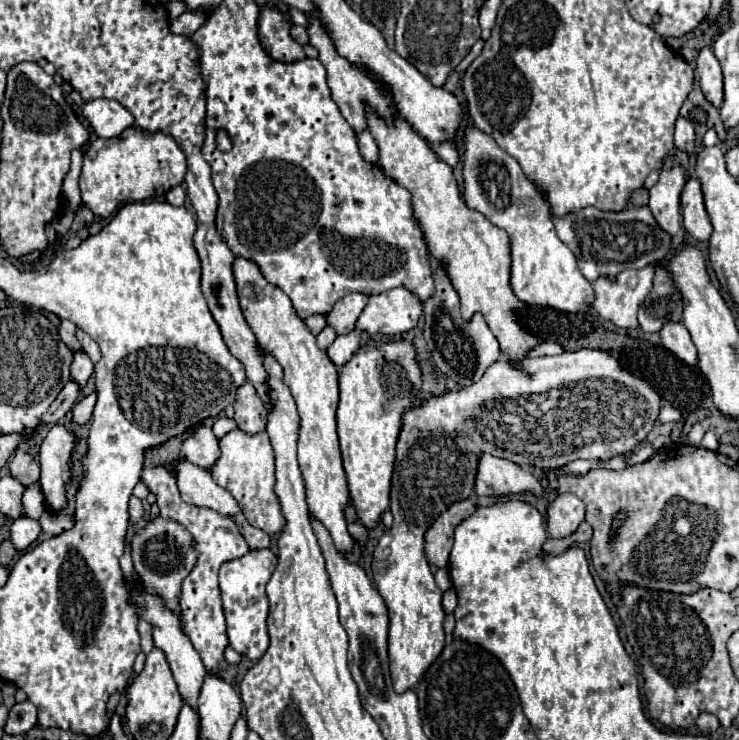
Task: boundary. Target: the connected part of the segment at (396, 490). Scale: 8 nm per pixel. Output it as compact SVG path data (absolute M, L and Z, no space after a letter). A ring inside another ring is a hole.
M579 349L579 351L567 351L555 357L533 357L523 361L521 369L515 369L507 359L499 359L497 363L493 363L485 375L481 377L481 381L463 387L459 391L449 391L441 397L431 397L429 401L425 401L421 407L415 407L411 411L403 413L401 419L401 431L399 431L399 439L397 439L397 459L395 459L395 471L393 471L393 479L391 479L391 513L393 513L393 527L379 539L375 553L373 553L373 581L377 591L381 593L387 609L389 609L389 663L391 663L391 679L393 679L393 689L395 693L405 693L407 689L415 689L417 683L421 681L423 673L431 667L431 663L439 657L439 653L445 647L445 631L443 631L443 617L445 611L441 607L441 595L443 591L437 587L435 577L431 573L430 565L425 559L423 553L423 535L427 531L427 527L431 525L431 521L435 521L435 517L449 507L449 503L455 503L459 499L467 499L473 493L473 483L475 483L475 469L477 469L477 459L479 453L491 453L495 457L503 457L509 459L521 467L529 465L529 467L559 467L565 465L567 461L573 459L611 459L615 455L625 455L629 453L633 447L637 447L647 433L653 429L653 423L657 419L657 399L659 399L659 409L661 409L661 397L657 393L657 389L653 387L653 383L643 377L639 371L625 367L621 361L617 361L611 353L601 351L601 349ZM455 425L465 425L465 435L455 435Z

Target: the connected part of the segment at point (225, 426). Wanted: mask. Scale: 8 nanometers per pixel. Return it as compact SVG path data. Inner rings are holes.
M219 415L215 421L213 421L213 433L215 437L223 437L223 433L229 433L231 429L235 429L235 421L231 417L225 417L225 415Z

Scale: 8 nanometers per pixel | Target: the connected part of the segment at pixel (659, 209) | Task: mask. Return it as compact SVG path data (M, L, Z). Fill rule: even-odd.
M679 165L671 169L663 169L659 173L657 185L651 189L649 209L655 221L673 235L673 247L683 239L681 227L681 209L679 209L679 195L687 181L687 171Z

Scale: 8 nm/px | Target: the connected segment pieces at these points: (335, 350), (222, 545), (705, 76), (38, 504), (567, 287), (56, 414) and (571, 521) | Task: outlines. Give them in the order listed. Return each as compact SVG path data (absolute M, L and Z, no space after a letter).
M351 331L347 335L339 335L327 349L327 355L335 363L335 367L341 369L355 355L359 347L361 347L361 335L359 331Z
M163 465L149 467L143 471L141 479L147 483L149 491L157 495L157 505L161 509L163 517L171 517L179 521L189 533L195 537L195 547L199 549L199 561L195 569L189 573L189 577L183 581L183 593L181 593L181 625L187 637L191 637L191 643L195 645L197 653L201 655L203 663L211 673L219 673L225 669L227 661L223 659L223 649L227 647L227 633L225 633L225 617L223 617L223 607L219 601L219 583L217 583L217 573L219 565L223 561L243 557L243 553L249 551L243 535L239 533L239 527L235 525L233 519L217 513L217 511L203 511L203 507L187 505L179 497L179 489L175 485L175 477L171 477L171 469L163 469Z
M709 47L701 49L697 55L697 73L701 81L703 95L713 107L721 107L723 103L723 75L721 75L721 65L713 51Z
M31 485L25 489L23 493L23 509L27 517L39 519L45 511L45 501L43 501L43 493L39 489L39 485Z
M467 127L465 131L463 179L467 207L483 213L511 237L511 287L515 295L535 307L551 307L565 313L585 311L593 303L595 291L581 275L575 255L559 241L545 199L525 177L521 165L477 127Z
M69 381L69 383L61 389L61 393L57 395L57 399L51 403L49 411L41 417L39 427L41 427L41 425L49 425L49 423L57 423L61 417L65 417L65 415L71 411L71 407L75 405L77 395L79 395L79 385L73 383L73 381Z
M573 493L557 495L547 507L549 535L555 539L569 537L573 531L577 531L579 523L583 521L583 515L585 515L585 505L579 497L575 497Z

